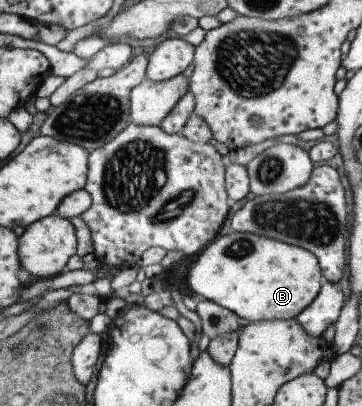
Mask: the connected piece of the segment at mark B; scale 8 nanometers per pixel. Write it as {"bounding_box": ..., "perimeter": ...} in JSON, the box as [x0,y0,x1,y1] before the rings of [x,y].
{"bounding_box":[187,232,322,322],"perimeter":[[[247,232],[215,236],[187,273],[193,293],[248,322],[295,318],[315,299],[322,282],[317,258],[310,251]]]}

